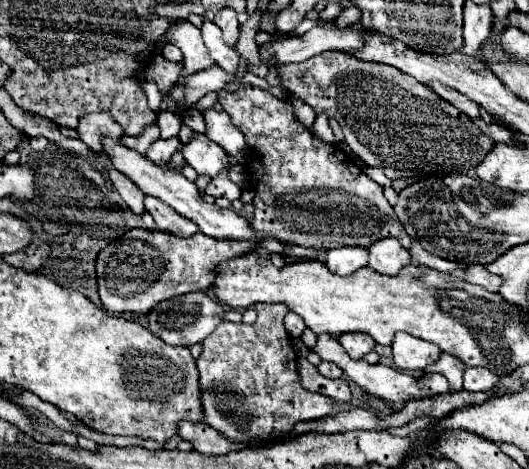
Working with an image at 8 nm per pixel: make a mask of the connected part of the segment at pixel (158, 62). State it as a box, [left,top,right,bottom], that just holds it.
[149,54,183,92]

